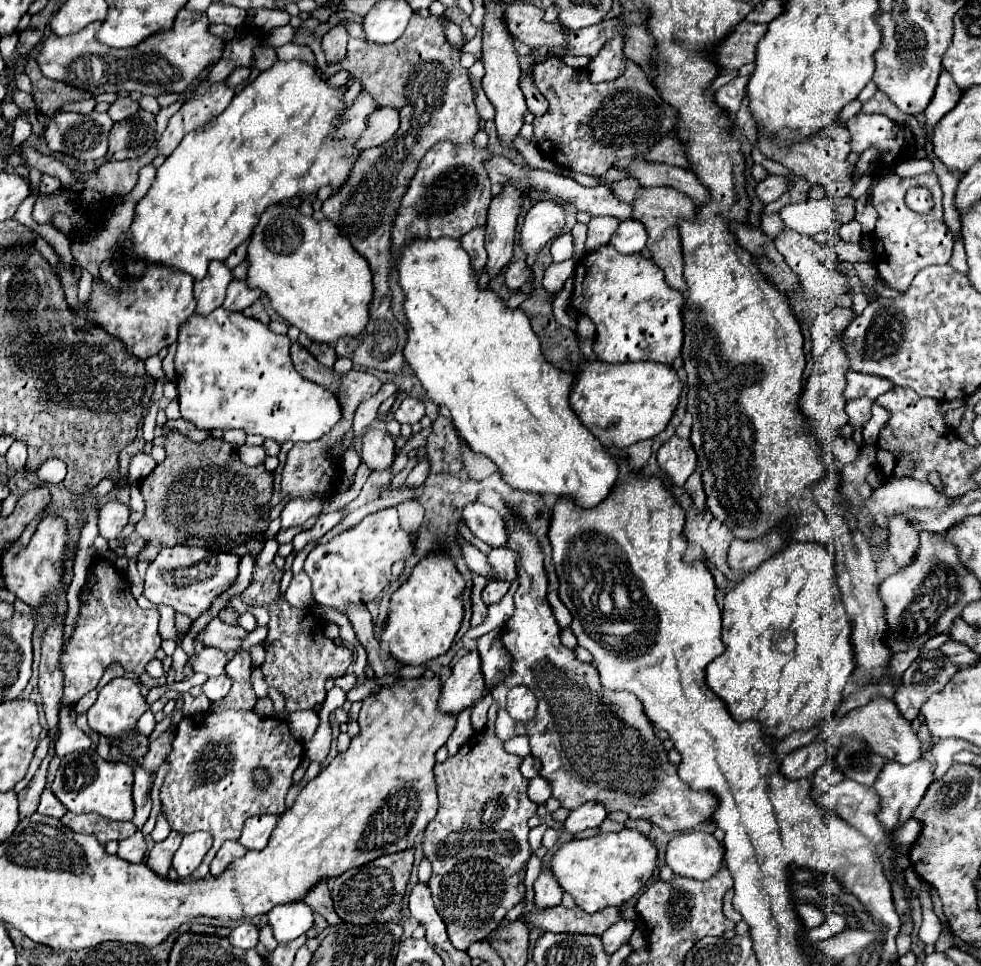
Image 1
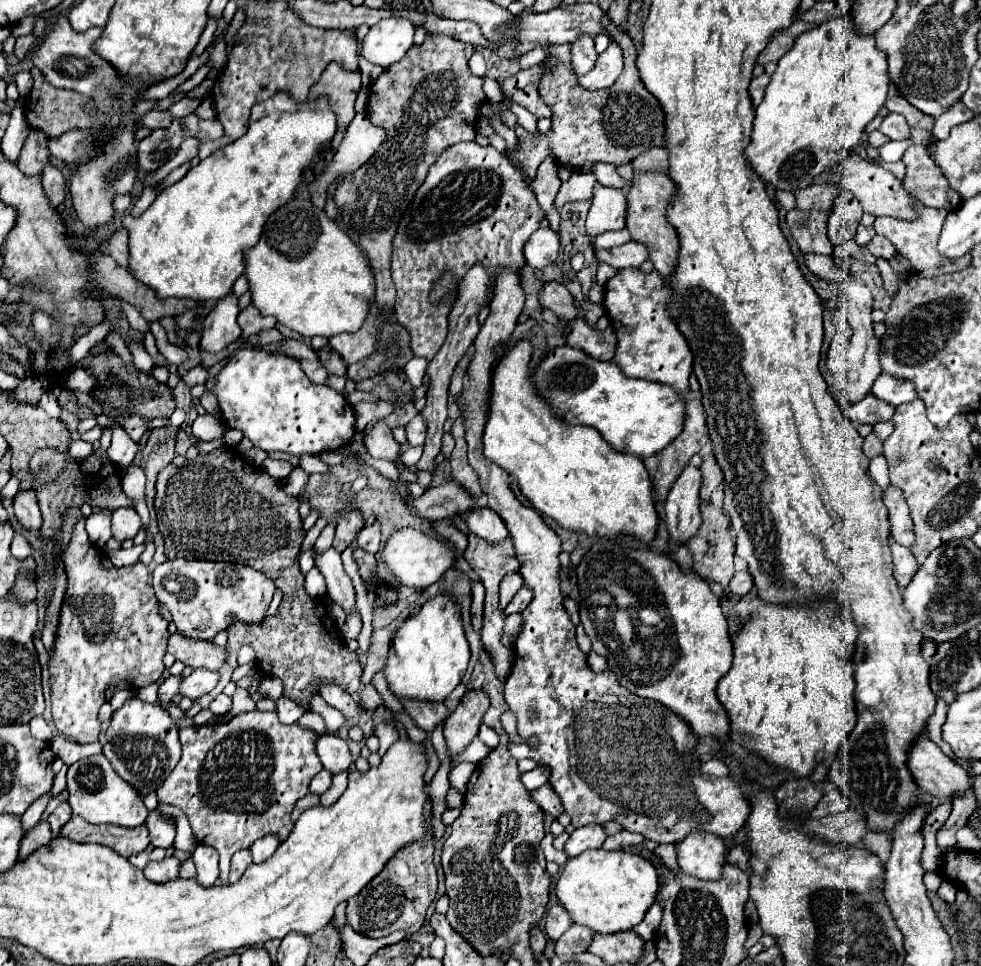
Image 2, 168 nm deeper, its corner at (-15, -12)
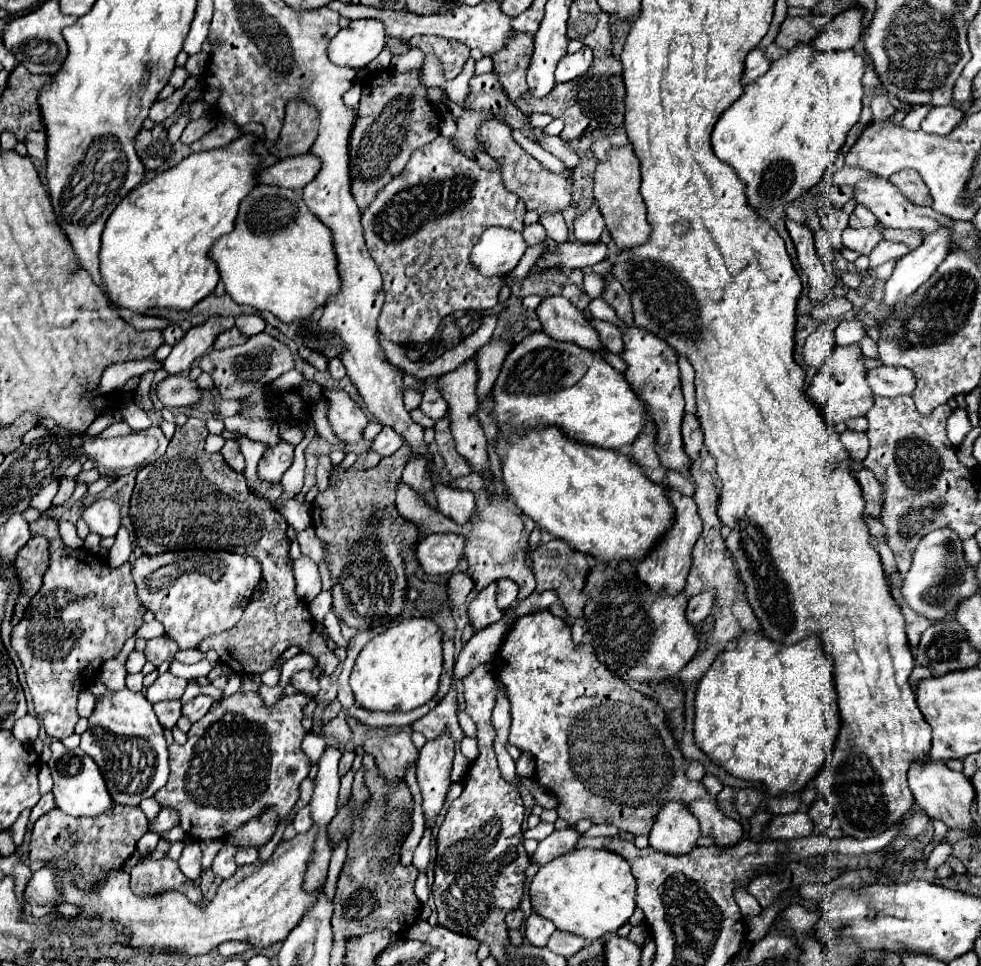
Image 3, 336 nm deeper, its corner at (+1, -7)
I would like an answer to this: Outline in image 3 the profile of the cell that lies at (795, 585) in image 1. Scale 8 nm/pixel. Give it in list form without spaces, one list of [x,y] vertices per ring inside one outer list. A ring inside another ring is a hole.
[[[762,631],[744,633],[734,649],[726,649],[716,657],[698,683],[694,711],[696,747],[730,775],[762,783],[772,797],[778,797],[780,793],[800,793],[826,763],[840,729],[832,663],[824,657],[824,649],[820,649],[820,637],[806,637],[804,641],[786,647],[768,641]]]

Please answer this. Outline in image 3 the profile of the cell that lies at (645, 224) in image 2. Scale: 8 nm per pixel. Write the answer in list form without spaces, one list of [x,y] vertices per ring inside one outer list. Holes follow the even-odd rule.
[[[614,147],[604,161],[598,161],[594,173],[594,203],[598,205],[606,229],[610,231],[618,249],[628,249],[644,243],[650,237],[646,221],[646,207],[640,195],[640,165],[632,147]]]

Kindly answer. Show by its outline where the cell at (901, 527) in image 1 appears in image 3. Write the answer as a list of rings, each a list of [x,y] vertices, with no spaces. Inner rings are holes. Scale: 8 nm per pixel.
[[[868,469],[856,471],[854,477],[856,477],[856,481],[862,487],[862,495],[864,495],[864,501],[866,501],[864,511],[878,519],[880,517],[880,509],[882,509],[882,485],[880,485],[880,481]]]

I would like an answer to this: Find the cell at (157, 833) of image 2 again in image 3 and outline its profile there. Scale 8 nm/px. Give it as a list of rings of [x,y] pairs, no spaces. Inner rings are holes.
[[[146,833],[146,835],[138,841],[138,853],[140,853],[142,857],[148,855],[148,853],[152,853],[152,851],[156,849],[158,841],[160,841],[160,835],[158,835],[158,833]]]

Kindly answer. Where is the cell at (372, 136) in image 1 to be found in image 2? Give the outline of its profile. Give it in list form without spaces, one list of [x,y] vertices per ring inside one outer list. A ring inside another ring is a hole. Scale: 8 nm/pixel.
[[[364,112],[356,114],[348,126],[346,136],[344,136],[338,152],[334,154],[332,162],[324,168],[324,174],[320,178],[316,178],[310,186],[312,204],[318,209],[324,210],[328,186],[336,180],[336,176],[352,174],[354,170],[364,166],[364,162],[368,162],[372,158],[372,154],[376,154],[376,150],[384,142],[386,142],[386,130],[374,126]]]

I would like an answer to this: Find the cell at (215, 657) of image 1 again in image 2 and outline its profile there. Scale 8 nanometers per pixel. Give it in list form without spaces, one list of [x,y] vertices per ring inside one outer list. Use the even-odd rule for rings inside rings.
[[[198,668],[190,676],[184,678],[180,694],[196,700],[198,696],[208,694],[210,690],[214,690],[218,686],[218,680],[220,680],[220,672],[218,670],[206,670],[206,668],[202,670],[202,668]]]

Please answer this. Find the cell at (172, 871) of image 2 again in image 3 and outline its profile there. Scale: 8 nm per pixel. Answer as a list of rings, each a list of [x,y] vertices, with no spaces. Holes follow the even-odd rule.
[[[170,857],[158,859],[158,861],[138,861],[132,871],[132,891],[138,897],[152,897],[166,891],[178,891],[186,895],[194,905],[200,903],[204,897],[200,887],[196,887],[190,879],[184,877],[184,873],[178,869],[178,863]]]

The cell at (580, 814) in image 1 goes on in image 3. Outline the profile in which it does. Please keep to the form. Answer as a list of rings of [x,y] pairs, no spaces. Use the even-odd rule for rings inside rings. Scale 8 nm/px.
[[[566,827],[562,831],[554,831],[550,833],[546,839],[542,839],[538,843],[538,849],[530,855],[530,861],[536,865],[544,865],[568,851],[574,849],[576,841],[578,841],[578,831],[574,827]]]

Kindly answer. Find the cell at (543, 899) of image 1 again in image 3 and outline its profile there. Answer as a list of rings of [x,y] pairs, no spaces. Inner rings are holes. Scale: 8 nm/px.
[[[532,913],[532,915],[526,919],[526,931],[524,931],[524,935],[526,935],[526,939],[528,939],[532,945],[544,947],[544,945],[548,943],[548,937],[554,933],[554,929],[556,929],[556,927],[552,925],[552,921],[540,917],[538,913]]]

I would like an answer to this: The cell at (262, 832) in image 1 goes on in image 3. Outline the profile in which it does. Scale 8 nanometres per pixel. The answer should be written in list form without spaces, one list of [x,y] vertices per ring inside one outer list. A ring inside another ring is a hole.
[[[240,847],[234,861],[238,867],[244,867],[244,865],[250,865],[258,859],[258,849],[256,847]]]

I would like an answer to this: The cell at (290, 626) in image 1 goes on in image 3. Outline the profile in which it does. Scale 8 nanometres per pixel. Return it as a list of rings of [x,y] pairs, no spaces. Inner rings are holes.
[[[188,418],[184,427],[176,427],[168,451],[138,471],[130,497],[130,519],[136,543],[144,553],[224,549],[256,557],[266,581],[262,597],[250,605],[250,613],[244,613],[236,627],[206,637],[198,649],[216,651],[220,661],[240,675],[262,675],[288,647],[300,645],[302,651],[318,659],[318,665],[324,667],[324,675],[330,675],[338,665],[338,657],[328,649],[322,637],[314,635],[312,615],[296,597],[294,573],[288,559],[288,523],[266,499],[258,499],[248,489],[244,475],[230,469],[220,453],[208,453],[204,449],[208,434],[204,419]]]

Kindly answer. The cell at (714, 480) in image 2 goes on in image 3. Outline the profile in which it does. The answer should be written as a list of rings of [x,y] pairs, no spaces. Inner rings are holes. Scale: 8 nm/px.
[[[684,415],[684,421],[682,421],[682,437],[684,437],[684,451],[694,461],[698,457],[702,445],[704,445],[704,435],[702,435],[698,417]]]

